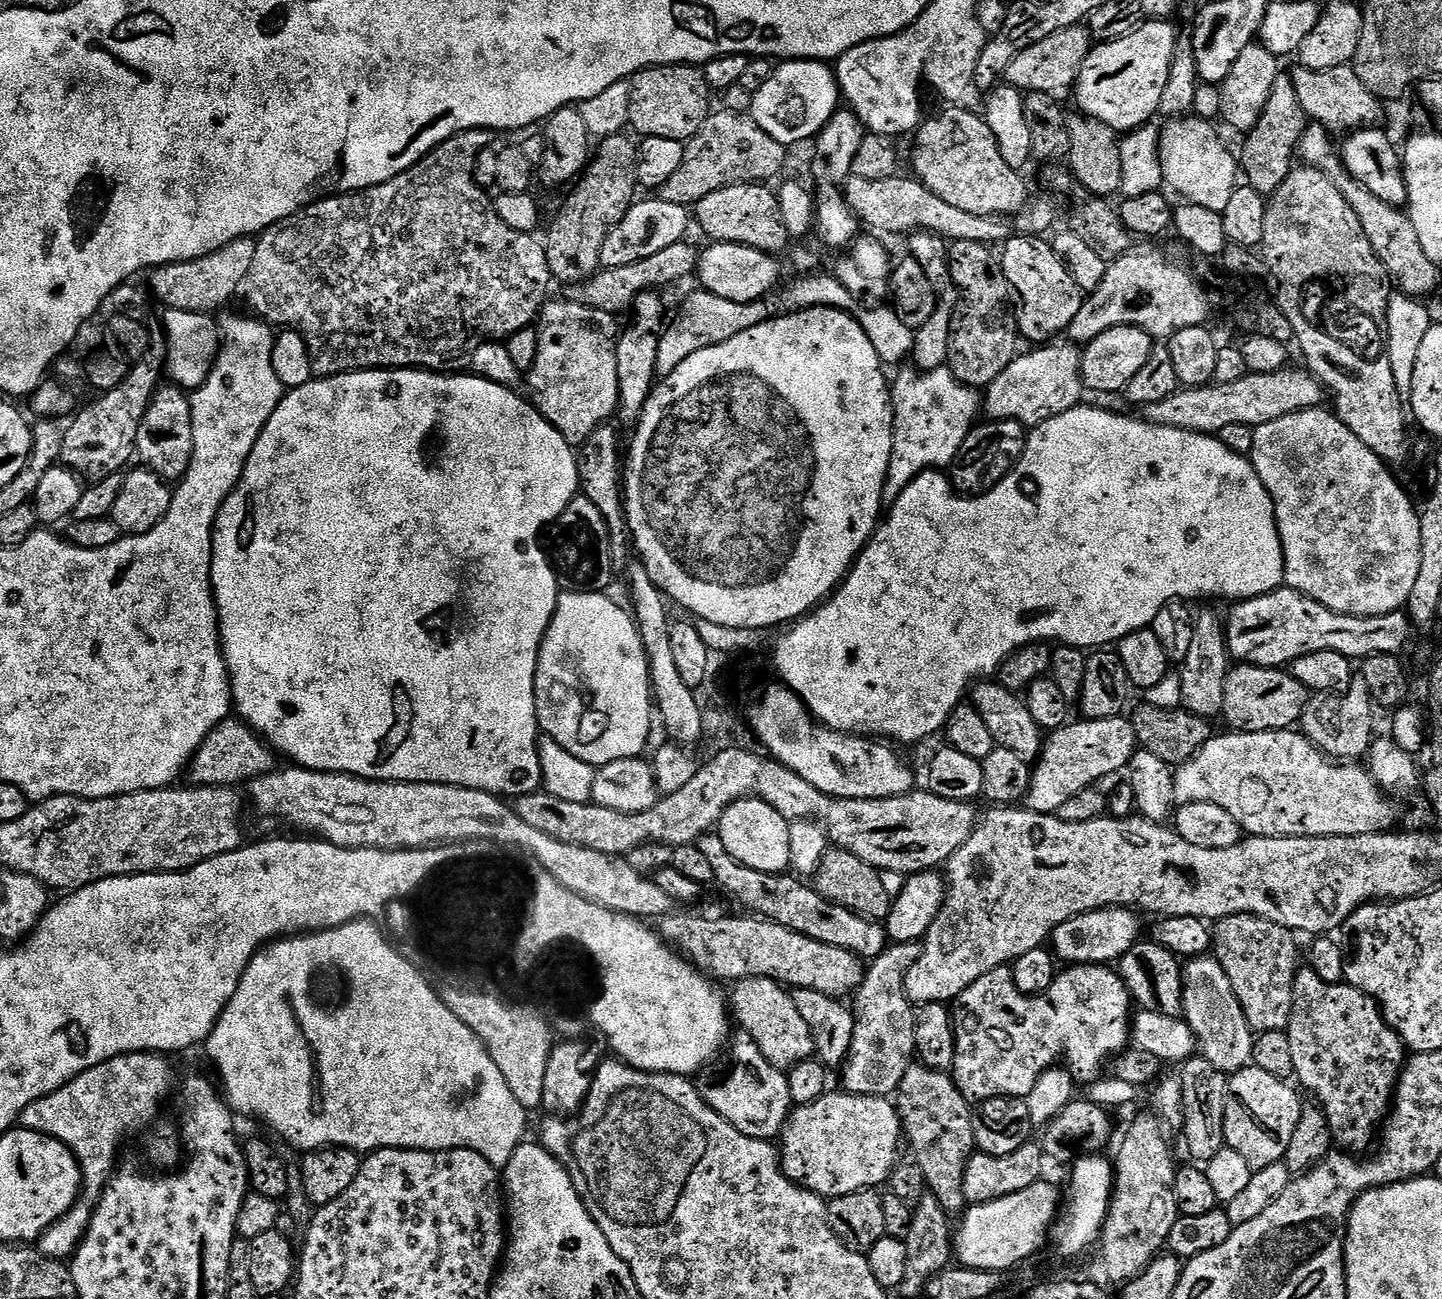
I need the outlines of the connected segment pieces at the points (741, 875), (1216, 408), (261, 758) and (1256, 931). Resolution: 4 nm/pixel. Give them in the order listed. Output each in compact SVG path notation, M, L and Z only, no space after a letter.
M718 834L701 836L698 843L702 854L706 854L710 861L710 866L714 866L715 883L721 884L740 903L745 904L749 913L765 920L773 920L775 924L786 926L798 934L806 934L806 938L826 942L826 946L838 946L842 950L852 952L864 962L876 960L888 947L888 933L881 921L859 916L846 906L830 902L821 892L817 892L811 883L795 875L754 870L738 862L738 858L728 853Z
M1289 366L1277 372L1249 372L1238 378L1238 382L1211 382L1199 388L1181 387L1170 394L1170 398L1162 398L1162 402L1146 406L1142 409L1142 416L1149 424L1165 424L1187 432L1218 434L1225 426L1230 426L1230 422L1255 426L1274 422L1286 414L1321 407L1326 397L1324 385L1311 372L1300 368Z
M229 718L214 726L214 730L206 734L202 746L198 746L198 750L193 754L190 765L191 783L202 788L244 786L260 776L277 771L276 760L278 761L277 753L263 736L257 734L243 720Z
M1234 914L1219 921L1214 928L1214 954L1221 966L1230 976L1234 990L1245 1011L1246 1018L1253 1032L1283 1032L1287 1029L1294 1006L1294 984L1302 967L1300 948L1296 945L1297 937L1292 929L1278 926L1278 922L1270 922L1261 916L1250 914Z

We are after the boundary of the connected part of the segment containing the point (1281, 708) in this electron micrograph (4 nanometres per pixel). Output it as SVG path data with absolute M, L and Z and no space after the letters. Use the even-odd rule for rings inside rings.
M1237 663L1228 671L1226 678L1226 702L1222 720L1228 723L1229 729L1237 732L1282 732L1301 723L1309 699L1308 688L1302 686L1302 682L1298 682L1298 678L1294 678L1291 671L1284 668L1260 668L1257 664Z

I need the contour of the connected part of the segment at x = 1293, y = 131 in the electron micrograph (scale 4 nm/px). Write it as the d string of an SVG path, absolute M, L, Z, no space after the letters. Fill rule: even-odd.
M1282 72L1274 80L1270 99L1262 117L1245 135L1242 152L1239 151L1238 162L1247 185L1265 196L1271 196L1277 187L1289 176L1294 167L1299 144L1306 131L1308 119L1302 108L1301 99L1294 89L1292 77Z

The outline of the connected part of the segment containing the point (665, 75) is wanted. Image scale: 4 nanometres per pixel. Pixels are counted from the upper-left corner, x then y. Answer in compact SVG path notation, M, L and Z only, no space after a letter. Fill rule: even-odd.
M657 64L655 68L643 68L631 77L630 83L629 125L640 138L653 136L687 142L702 130L714 108L705 73L690 64Z

